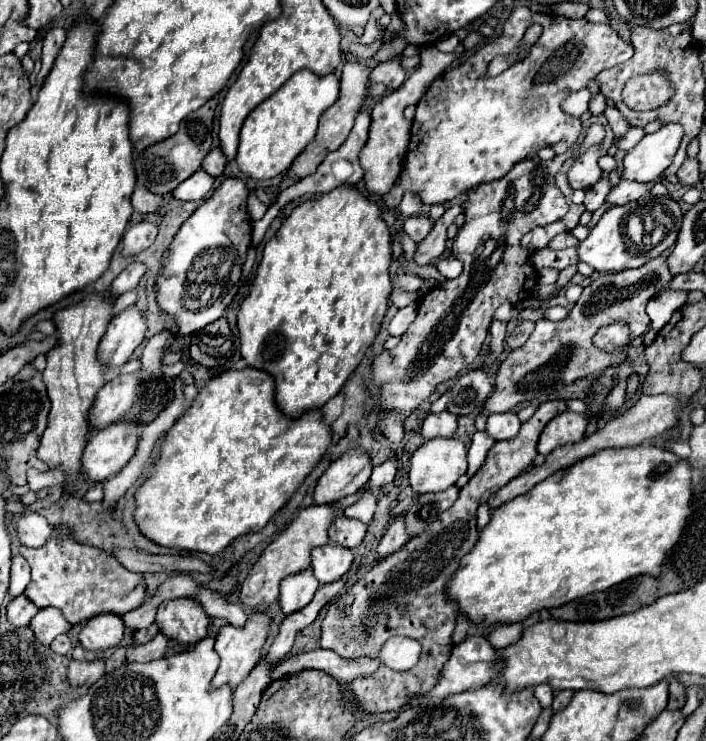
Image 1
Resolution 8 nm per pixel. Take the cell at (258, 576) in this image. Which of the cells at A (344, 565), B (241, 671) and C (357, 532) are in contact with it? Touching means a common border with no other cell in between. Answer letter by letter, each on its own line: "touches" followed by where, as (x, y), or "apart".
A: touches (311, 552)
B: touches (258, 609)
C: touches (331, 526)

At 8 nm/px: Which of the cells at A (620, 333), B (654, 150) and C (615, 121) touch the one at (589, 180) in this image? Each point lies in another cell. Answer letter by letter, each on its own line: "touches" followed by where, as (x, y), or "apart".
A: apart
B: apart
C: touches (610, 128)

